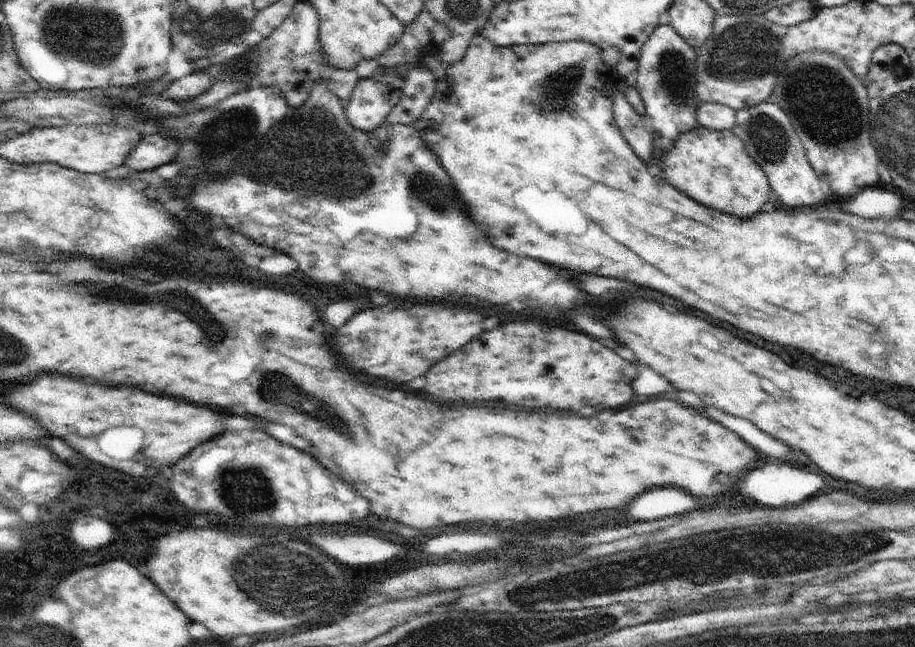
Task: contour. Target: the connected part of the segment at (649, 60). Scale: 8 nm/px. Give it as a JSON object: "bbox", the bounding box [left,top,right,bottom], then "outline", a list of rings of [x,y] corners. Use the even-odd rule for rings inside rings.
{"bbox":[633,25,703,142],"outline":[[[659,25],[642,47],[633,84],[646,108],[645,116],[652,118],[655,135],[670,138],[676,142],[684,132],[696,130],[696,110],[703,102],[698,100],[696,88],[696,49],[692,48],[680,34],[668,25]]]}

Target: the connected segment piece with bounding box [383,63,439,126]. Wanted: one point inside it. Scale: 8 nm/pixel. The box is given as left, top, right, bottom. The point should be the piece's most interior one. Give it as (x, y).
(418, 90)

